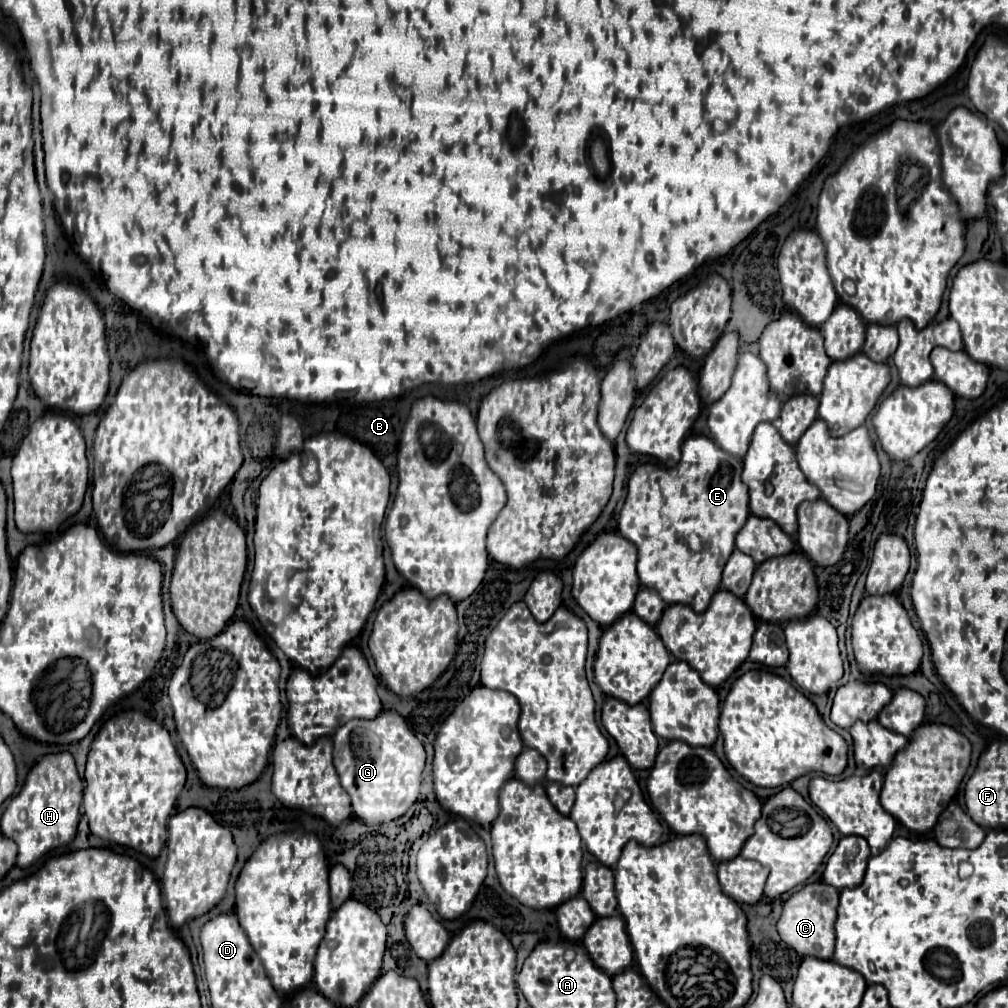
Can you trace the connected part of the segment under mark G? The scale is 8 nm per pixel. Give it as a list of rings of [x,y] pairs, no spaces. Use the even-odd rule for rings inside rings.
[[[382,711],[376,719],[352,719],[334,737],[334,767],[352,799],[354,815],[366,825],[380,825],[402,817],[420,793],[426,753],[406,721],[396,711]]]

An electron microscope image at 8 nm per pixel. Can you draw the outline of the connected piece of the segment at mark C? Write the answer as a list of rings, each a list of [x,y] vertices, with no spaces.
[[[810,883],[794,893],[786,903],[782,917],[776,923],[780,939],[794,949],[800,957],[816,957],[816,959],[832,959],[834,951],[834,921],[836,921],[836,907],[838,907],[840,893],[838,889],[826,883]]]

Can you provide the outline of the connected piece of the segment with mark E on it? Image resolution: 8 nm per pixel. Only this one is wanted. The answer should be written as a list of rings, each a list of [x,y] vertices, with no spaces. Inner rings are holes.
[[[690,437],[682,445],[682,459],[676,467],[664,469],[658,465],[640,465],[628,481],[628,497],[620,511],[618,531],[638,549],[638,577],[644,587],[652,587],[666,605],[682,603],[696,613],[706,611],[712,595],[720,587],[724,563],[734,551],[734,537],[750,517],[748,487],[742,479],[742,459],[728,455],[708,437]]]

